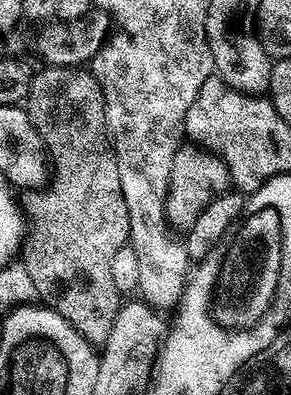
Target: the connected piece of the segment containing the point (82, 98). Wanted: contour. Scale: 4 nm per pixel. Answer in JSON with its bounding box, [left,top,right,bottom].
[18,65,130,339]

